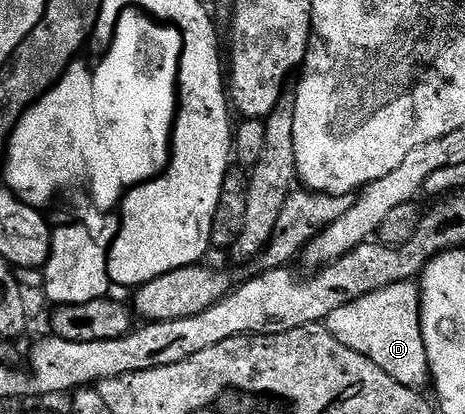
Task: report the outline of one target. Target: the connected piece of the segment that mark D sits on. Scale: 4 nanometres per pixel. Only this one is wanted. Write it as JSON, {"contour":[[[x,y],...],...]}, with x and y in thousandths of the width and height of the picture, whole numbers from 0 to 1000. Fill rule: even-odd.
{"contour":[[[892,679],[830,691],[718,749],[697,775],[708,802],[751,843],[783,855],[865,932],[905,944],[925,923],[925,879],[912,836],[905,698]]]}

